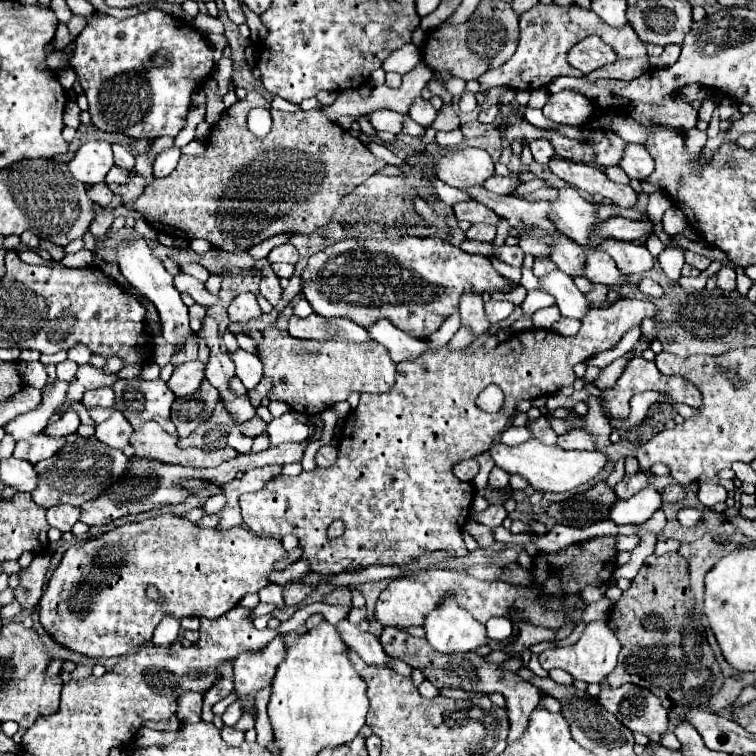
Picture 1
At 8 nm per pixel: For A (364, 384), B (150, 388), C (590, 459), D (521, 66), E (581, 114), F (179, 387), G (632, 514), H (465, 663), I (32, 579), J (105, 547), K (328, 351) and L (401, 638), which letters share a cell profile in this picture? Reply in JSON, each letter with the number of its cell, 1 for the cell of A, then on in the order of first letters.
{"A":1,"B":2,"C":3,"D":4,"E":5,"F":6,"G":7,"H":8,"I":9,"J":10,"K":1,"L":8}

